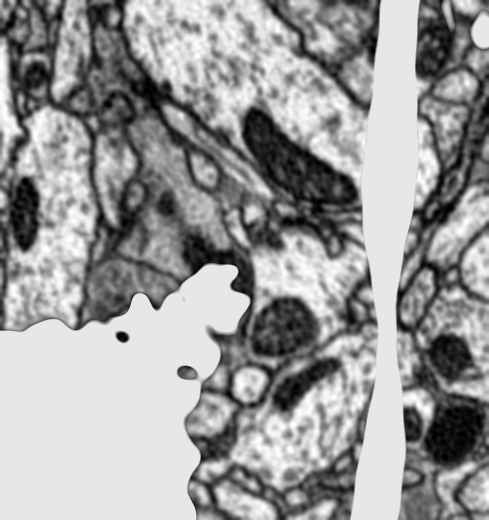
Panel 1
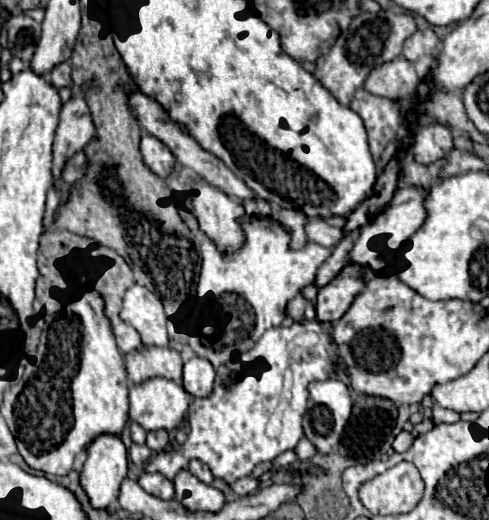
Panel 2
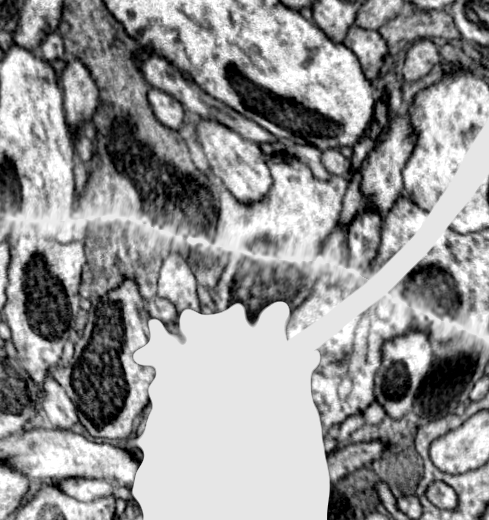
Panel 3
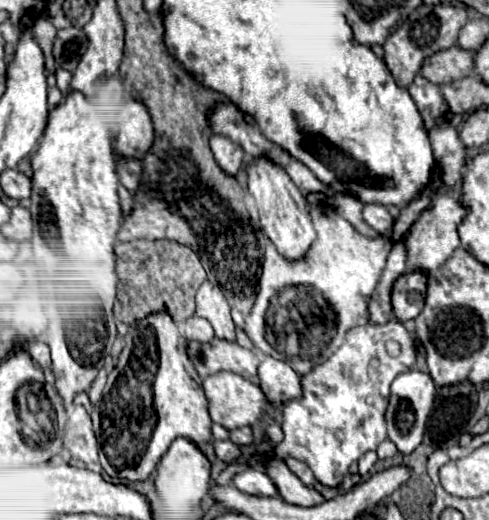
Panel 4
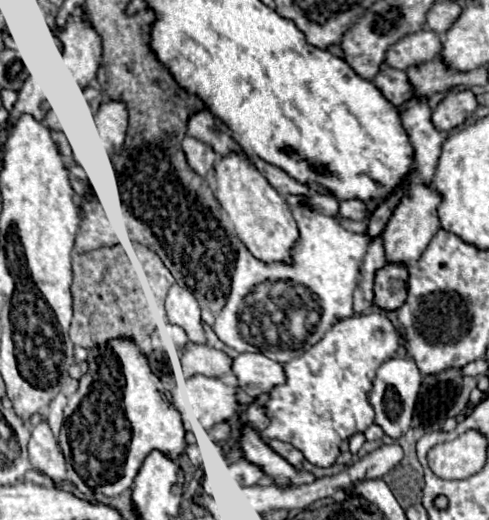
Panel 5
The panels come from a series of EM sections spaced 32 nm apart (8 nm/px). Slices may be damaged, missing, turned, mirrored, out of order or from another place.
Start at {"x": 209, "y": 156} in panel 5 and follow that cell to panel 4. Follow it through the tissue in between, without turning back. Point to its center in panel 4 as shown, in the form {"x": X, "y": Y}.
{"x": 230, "y": 156}

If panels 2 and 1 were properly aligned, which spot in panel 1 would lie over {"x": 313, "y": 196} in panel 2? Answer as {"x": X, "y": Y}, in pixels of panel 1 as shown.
{"x": 334, "y": 196}

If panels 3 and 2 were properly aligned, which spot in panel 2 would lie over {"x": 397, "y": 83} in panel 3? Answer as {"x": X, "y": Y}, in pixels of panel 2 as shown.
{"x": 405, "y": 164}

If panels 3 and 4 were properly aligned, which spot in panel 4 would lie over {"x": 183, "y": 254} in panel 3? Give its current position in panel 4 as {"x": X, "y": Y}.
{"x": 218, "y": 285}

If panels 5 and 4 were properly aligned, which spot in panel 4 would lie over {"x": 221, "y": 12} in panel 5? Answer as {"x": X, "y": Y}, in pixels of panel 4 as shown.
{"x": 254, "y": 5}

